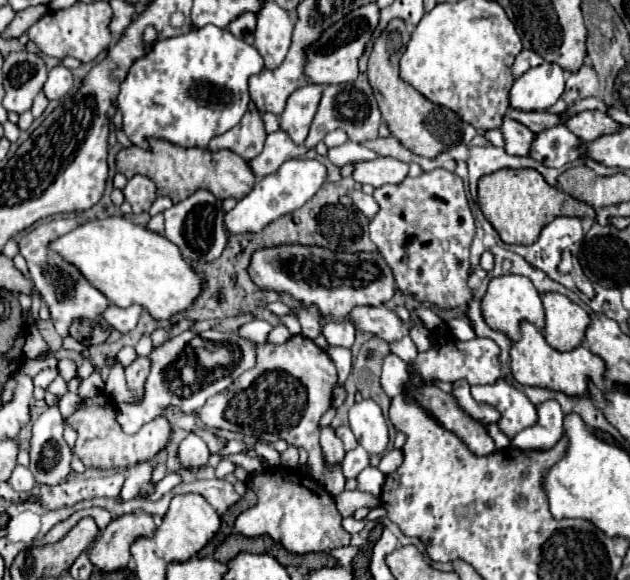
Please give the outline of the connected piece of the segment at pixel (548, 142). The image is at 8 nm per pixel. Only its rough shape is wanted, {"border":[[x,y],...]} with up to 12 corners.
{"border":[[566,126],[536,134],[530,156],[560,168],[584,158],[584,142]]}

